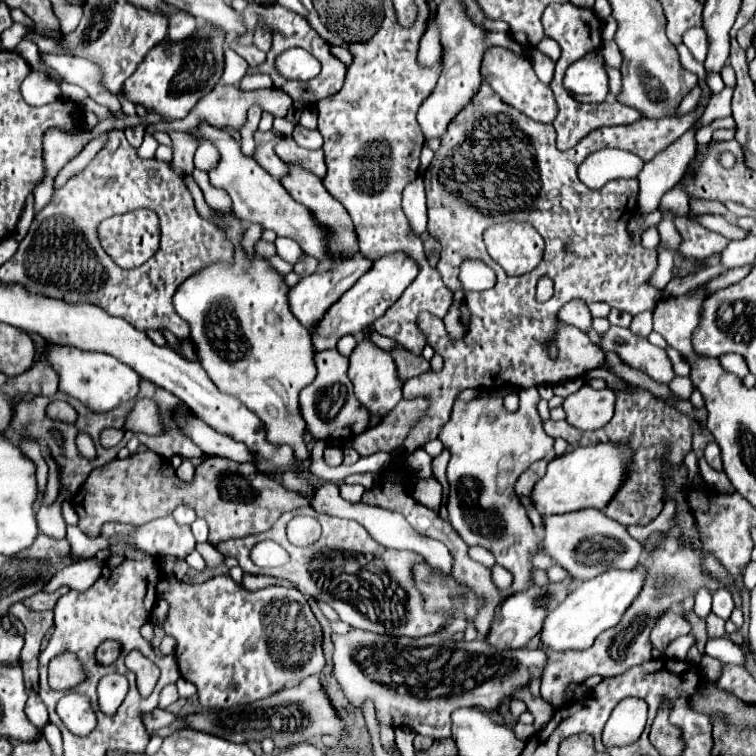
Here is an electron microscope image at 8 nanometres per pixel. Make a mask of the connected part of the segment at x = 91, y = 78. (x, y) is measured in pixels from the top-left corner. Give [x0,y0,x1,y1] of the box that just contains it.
[44,54,124,118]

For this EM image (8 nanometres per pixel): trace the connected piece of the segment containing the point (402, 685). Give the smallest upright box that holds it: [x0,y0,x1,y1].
[332,628,546,738]

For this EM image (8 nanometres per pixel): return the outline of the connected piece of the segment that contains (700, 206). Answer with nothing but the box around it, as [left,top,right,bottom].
[692,200,726,216]

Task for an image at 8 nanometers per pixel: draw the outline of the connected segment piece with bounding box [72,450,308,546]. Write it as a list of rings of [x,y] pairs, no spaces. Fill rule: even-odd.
[[[142,450],[126,460],[116,458],[106,466],[96,468],[72,502],[80,518],[78,526],[88,538],[98,538],[102,534],[102,524],[106,522],[142,526],[154,518],[172,514],[180,504],[192,506],[198,518],[206,520],[210,528],[208,540],[216,546],[222,540],[266,532],[284,512],[308,506],[308,500],[298,496],[298,492],[282,488],[282,484],[270,480],[248,462],[240,464],[222,456],[206,456],[196,466],[194,480],[184,482],[176,476],[176,470],[166,462],[166,458],[152,450]]]

